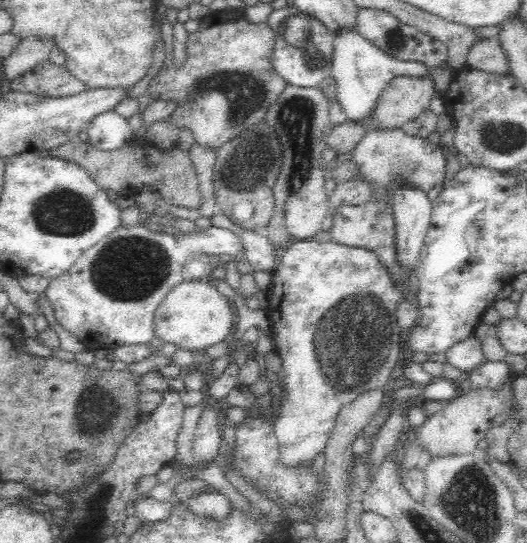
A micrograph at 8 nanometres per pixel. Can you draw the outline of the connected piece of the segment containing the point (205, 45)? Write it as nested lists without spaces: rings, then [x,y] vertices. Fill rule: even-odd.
[[[241,17],[237,19],[237,21],[229,21],[223,23],[217,23],[215,25],[211,25],[210,27],[200,27],[193,33],[188,33],[187,39],[184,42],[185,47],[185,63],[181,63],[179,67],[174,65],[174,61],[172,61],[172,65],[170,67],[161,66],[161,69],[157,72],[157,74],[150,81],[147,86],[146,93],[147,95],[155,100],[169,100],[169,102],[173,102],[173,111],[171,111],[171,124],[173,126],[179,128],[179,131],[184,129],[188,129],[193,134],[193,138],[195,139],[195,144],[203,147],[204,149],[214,149],[217,151],[221,148],[221,145],[225,145],[225,143],[229,143],[229,140],[235,139],[241,135],[243,135],[250,127],[253,127],[255,124],[263,121],[265,119],[265,114],[267,113],[268,107],[277,99],[278,95],[281,95],[281,91],[285,89],[287,82],[280,78],[279,75],[275,74],[275,70],[271,68],[271,49],[273,49],[273,32],[269,31],[269,26],[267,26],[266,22],[249,24],[245,17]]]

